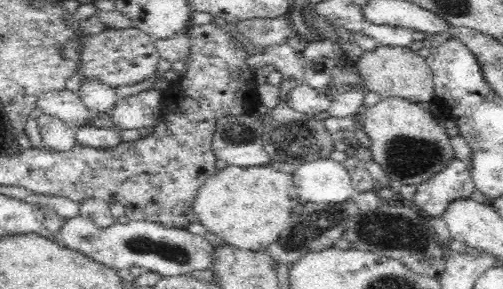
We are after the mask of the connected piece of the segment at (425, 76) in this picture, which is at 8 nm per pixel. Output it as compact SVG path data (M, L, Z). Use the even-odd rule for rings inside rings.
M379 44L373 51L365 51L352 63L353 69L360 74L371 92L379 94L381 99L399 97L411 103L429 103L435 99L435 88L431 71L426 59L411 51L409 47L384 47Z

